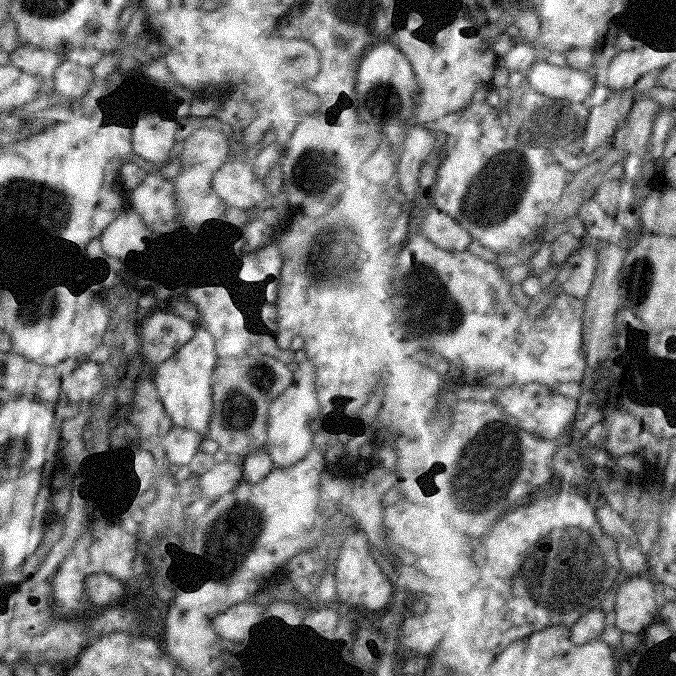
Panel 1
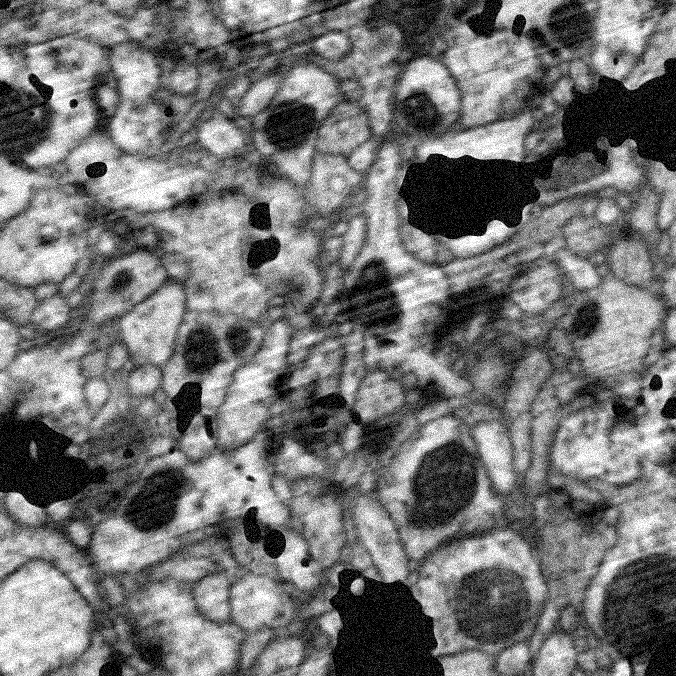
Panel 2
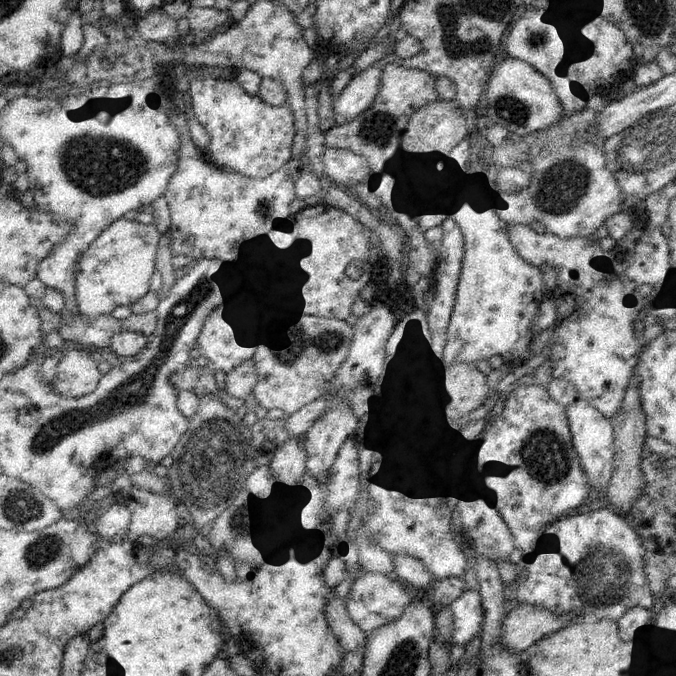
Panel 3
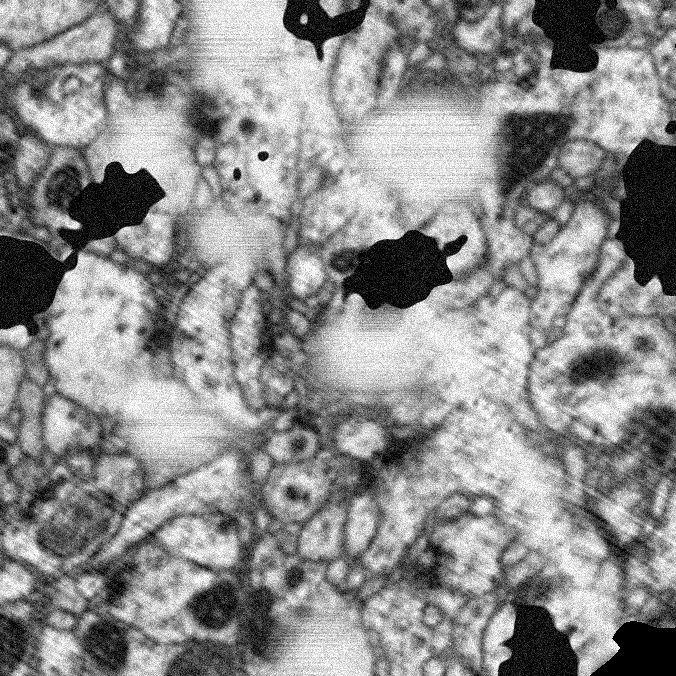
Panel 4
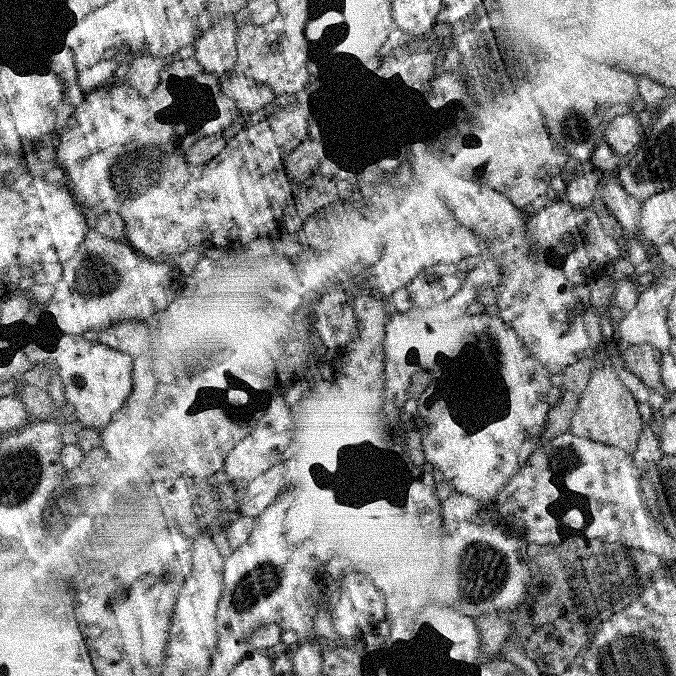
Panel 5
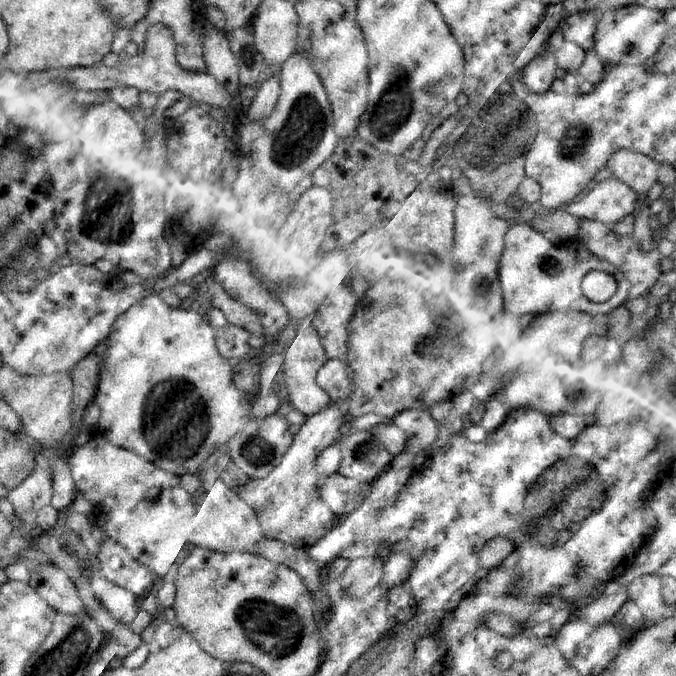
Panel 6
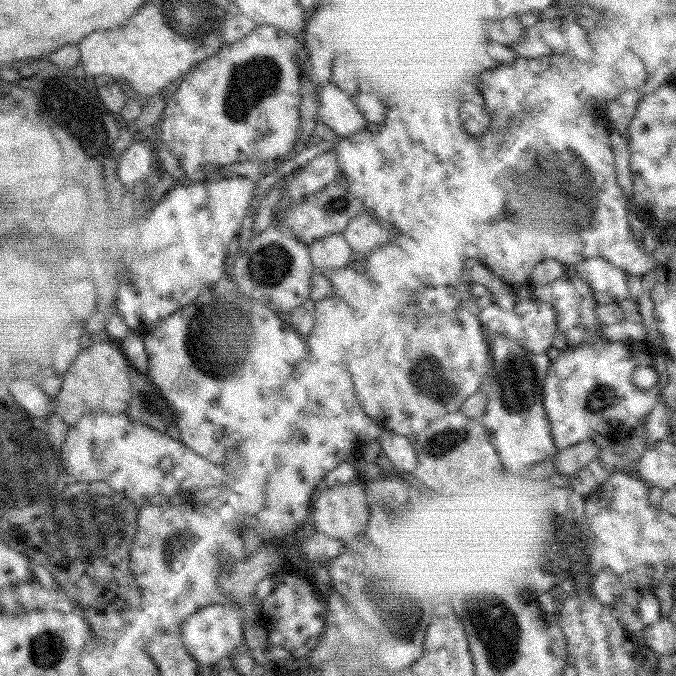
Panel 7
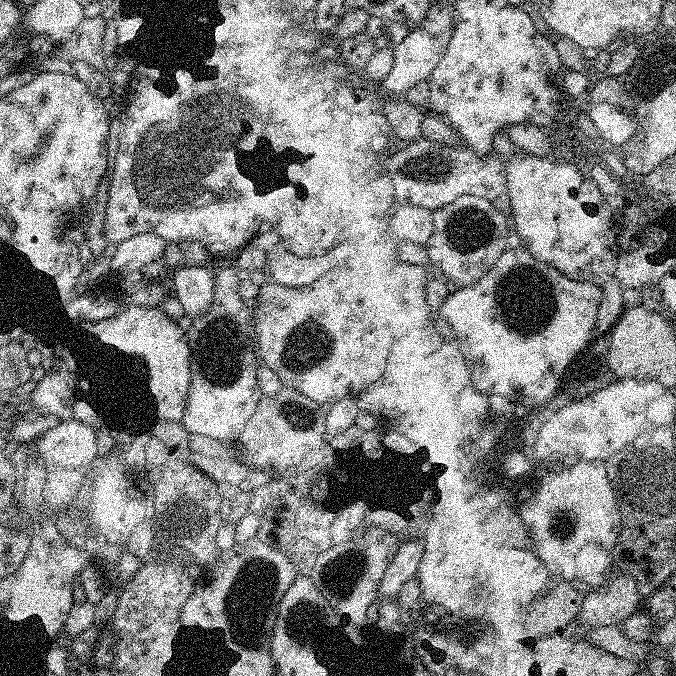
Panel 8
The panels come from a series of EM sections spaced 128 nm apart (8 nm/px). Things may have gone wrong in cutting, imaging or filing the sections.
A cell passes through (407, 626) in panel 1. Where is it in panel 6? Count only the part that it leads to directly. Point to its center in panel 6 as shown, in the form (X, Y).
(174, 6)

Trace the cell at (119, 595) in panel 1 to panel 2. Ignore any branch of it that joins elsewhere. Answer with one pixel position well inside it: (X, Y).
(25, 509)

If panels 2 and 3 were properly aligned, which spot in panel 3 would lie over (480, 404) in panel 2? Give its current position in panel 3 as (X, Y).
(567, 378)

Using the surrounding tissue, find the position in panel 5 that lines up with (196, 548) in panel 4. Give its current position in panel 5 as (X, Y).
(459, 183)

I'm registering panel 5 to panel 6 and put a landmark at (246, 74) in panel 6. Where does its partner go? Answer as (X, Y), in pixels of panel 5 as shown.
(294, 655)

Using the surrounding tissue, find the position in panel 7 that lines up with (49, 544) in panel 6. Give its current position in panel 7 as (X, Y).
(79, 234)

